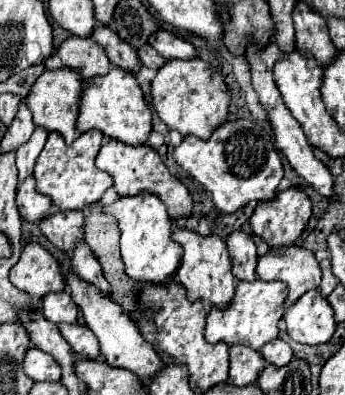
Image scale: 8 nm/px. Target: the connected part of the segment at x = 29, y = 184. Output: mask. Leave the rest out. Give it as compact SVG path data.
M33 176L27 178L23 184L17 188L17 208L21 212L21 218L29 222L41 222L47 216L55 212L55 206L49 196L43 196L35 190L35 180Z

